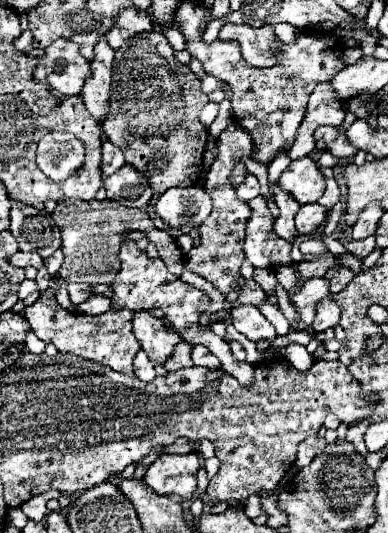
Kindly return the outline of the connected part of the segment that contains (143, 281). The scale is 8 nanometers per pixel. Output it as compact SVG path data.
M124 232L121 238L119 252L121 266L118 274L116 274L116 282L110 284L110 290L112 290L112 298L110 298L112 300L112 308L118 308L118 310L128 308L132 312L142 312L142 310L154 312L154 310L162 310L164 318L174 326L174 330L182 336L184 342L206 346L214 356L220 358L222 370L226 370L230 376L234 376L242 386L252 384L252 380L254 380L254 366L240 364L232 356L230 344L212 332L212 322L208 322L208 326L200 324L200 316L210 306L208 294L204 290L196 290L194 286L190 286L190 284L182 282L180 278L176 278L174 274L170 274L160 258L150 260L145 253L141 253L135 241L126 238L127 233Z

